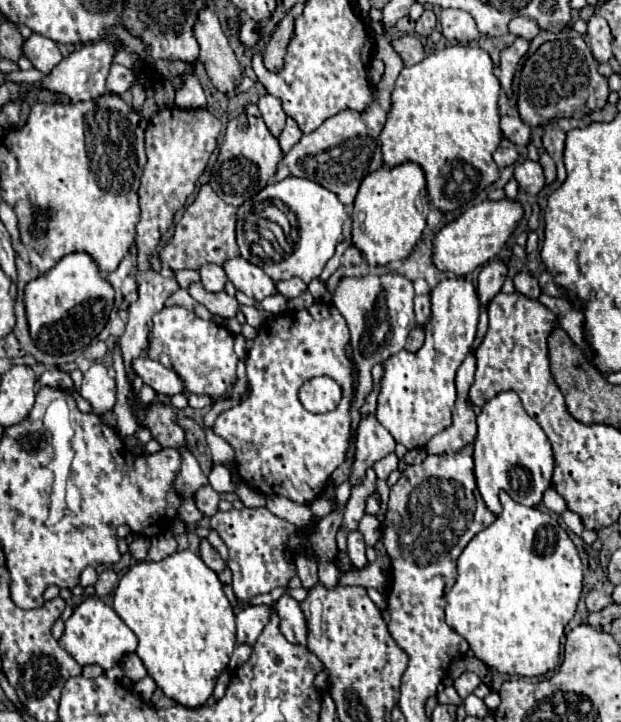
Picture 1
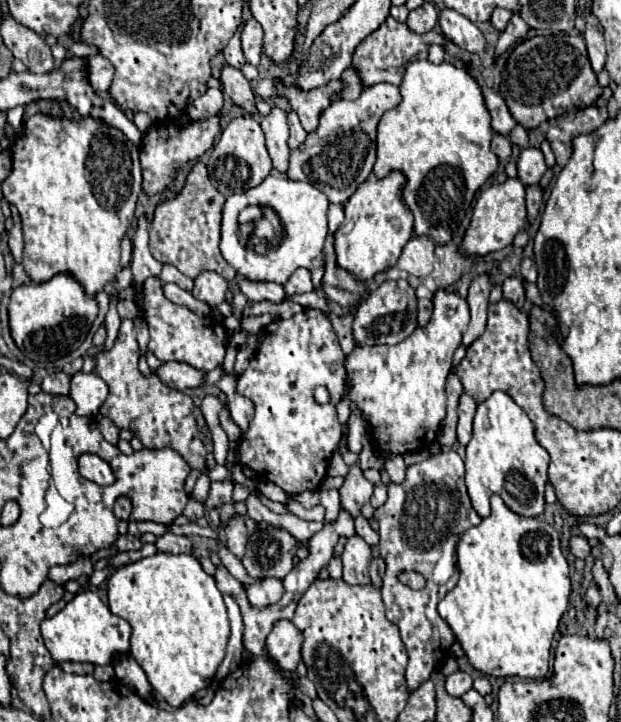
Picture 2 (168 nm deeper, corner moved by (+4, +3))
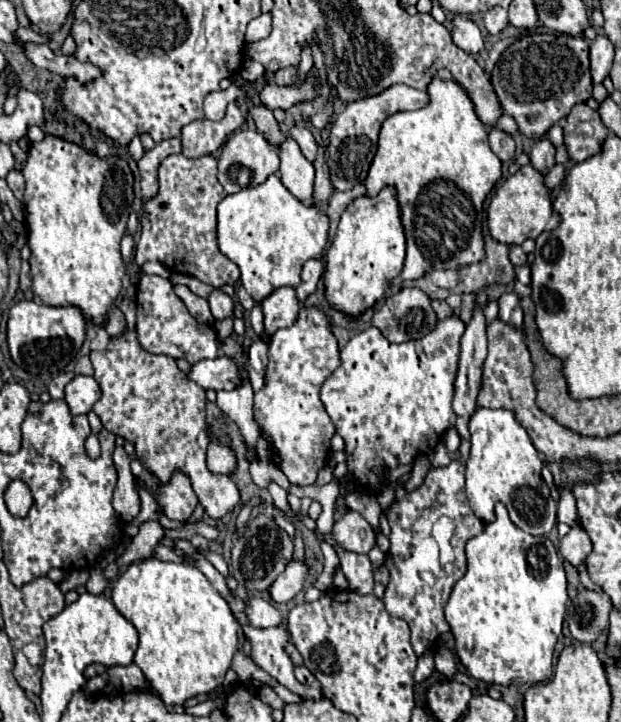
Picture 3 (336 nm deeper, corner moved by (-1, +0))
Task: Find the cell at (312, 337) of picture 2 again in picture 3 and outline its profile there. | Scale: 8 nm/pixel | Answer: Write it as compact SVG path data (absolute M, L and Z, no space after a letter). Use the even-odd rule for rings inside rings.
M302 308L298 320L290 328L278 330L268 344L268 384L254 394L254 412L256 422L266 430L272 448L276 450L276 460L280 470L286 474L290 484L310 486L316 482L316 474L322 466L326 466L330 454L330 438L336 428L326 414L326 408L320 400L322 382L340 366L340 350L338 342L328 326L328 320L320 308Z

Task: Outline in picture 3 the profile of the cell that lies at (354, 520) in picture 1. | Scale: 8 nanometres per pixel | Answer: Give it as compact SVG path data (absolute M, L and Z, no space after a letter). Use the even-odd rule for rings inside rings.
M250 598L250 602L246 604L246 612L252 626L256 628L272 628L280 624L280 612L274 606L270 606L266 600Z

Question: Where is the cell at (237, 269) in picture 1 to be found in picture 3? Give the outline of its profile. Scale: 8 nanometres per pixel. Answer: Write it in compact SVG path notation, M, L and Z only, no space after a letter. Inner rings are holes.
M278 288L266 300L262 300L264 310L264 328L272 336L276 330L292 326L300 312L300 302L294 294L294 288Z

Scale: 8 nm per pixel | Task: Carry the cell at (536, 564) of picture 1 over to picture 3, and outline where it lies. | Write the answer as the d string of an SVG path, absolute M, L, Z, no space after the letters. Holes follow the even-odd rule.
M502 502L496 504L496 520L486 524L484 532L470 538L466 544L468 570L452 588L450 600L444 608L446 622L456 638L456 656L470 676L486 684L520 686L544 682L552 676L554 646L562 632L566 614L566 574L556 548L544 536L530 536L516 528Z

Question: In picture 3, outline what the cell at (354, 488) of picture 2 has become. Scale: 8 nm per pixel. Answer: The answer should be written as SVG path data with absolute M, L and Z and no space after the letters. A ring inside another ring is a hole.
M348 510L338 522L334 522L332 528L332 540L344 548L346 552L358 552L368 554L370 548L376 544L374 530L370 524L354 510Z

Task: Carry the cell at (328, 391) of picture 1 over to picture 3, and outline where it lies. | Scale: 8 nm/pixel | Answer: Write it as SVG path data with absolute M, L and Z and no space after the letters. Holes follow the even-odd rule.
M458 316L438 322L432 334L402 344L388 342L382 332L372 326L356 334L340 350L340 366L330 378L326 378L320 390L320 398L326 406L326 412L330 414L332 424L336 426L336 432L344 438L344 450L348 454L348 476L356 482L358 492L378 494L384 486L384 470L410 464L416 456L432 452L442 434L456 424L452 396L462 334L464 324Z

